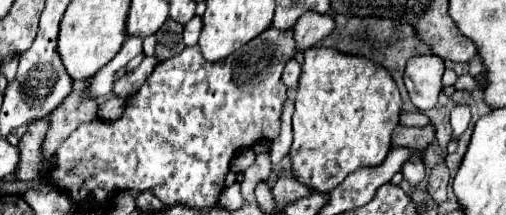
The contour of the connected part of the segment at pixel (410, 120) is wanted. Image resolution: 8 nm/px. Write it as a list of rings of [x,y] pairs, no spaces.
[[[402,112],[400,114],[400,124],[404,124],[404,126],[422,126],[426,122],[430,122],[430,120],[422,112]]]

